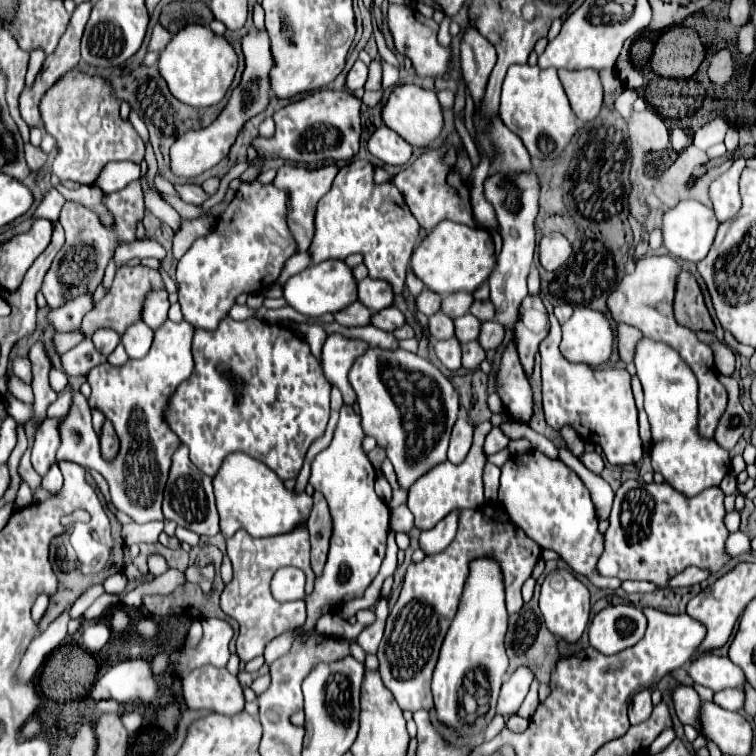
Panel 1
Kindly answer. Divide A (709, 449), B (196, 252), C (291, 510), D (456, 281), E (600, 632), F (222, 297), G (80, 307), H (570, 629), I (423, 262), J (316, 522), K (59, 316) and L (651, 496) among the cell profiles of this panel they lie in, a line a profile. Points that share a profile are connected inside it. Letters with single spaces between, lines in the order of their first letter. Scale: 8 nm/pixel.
A
B F
C
D I
E
G K
H
J
L

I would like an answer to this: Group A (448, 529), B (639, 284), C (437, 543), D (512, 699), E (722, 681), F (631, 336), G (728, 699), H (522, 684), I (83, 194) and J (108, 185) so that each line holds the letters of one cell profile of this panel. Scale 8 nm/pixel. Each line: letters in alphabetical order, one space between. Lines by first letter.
A C
B
D H
E
F
G
I
J

